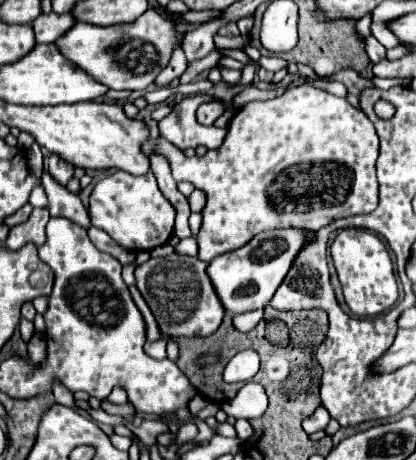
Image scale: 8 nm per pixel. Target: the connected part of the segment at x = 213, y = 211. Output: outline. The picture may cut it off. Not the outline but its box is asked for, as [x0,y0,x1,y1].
[142,84,380,262]

